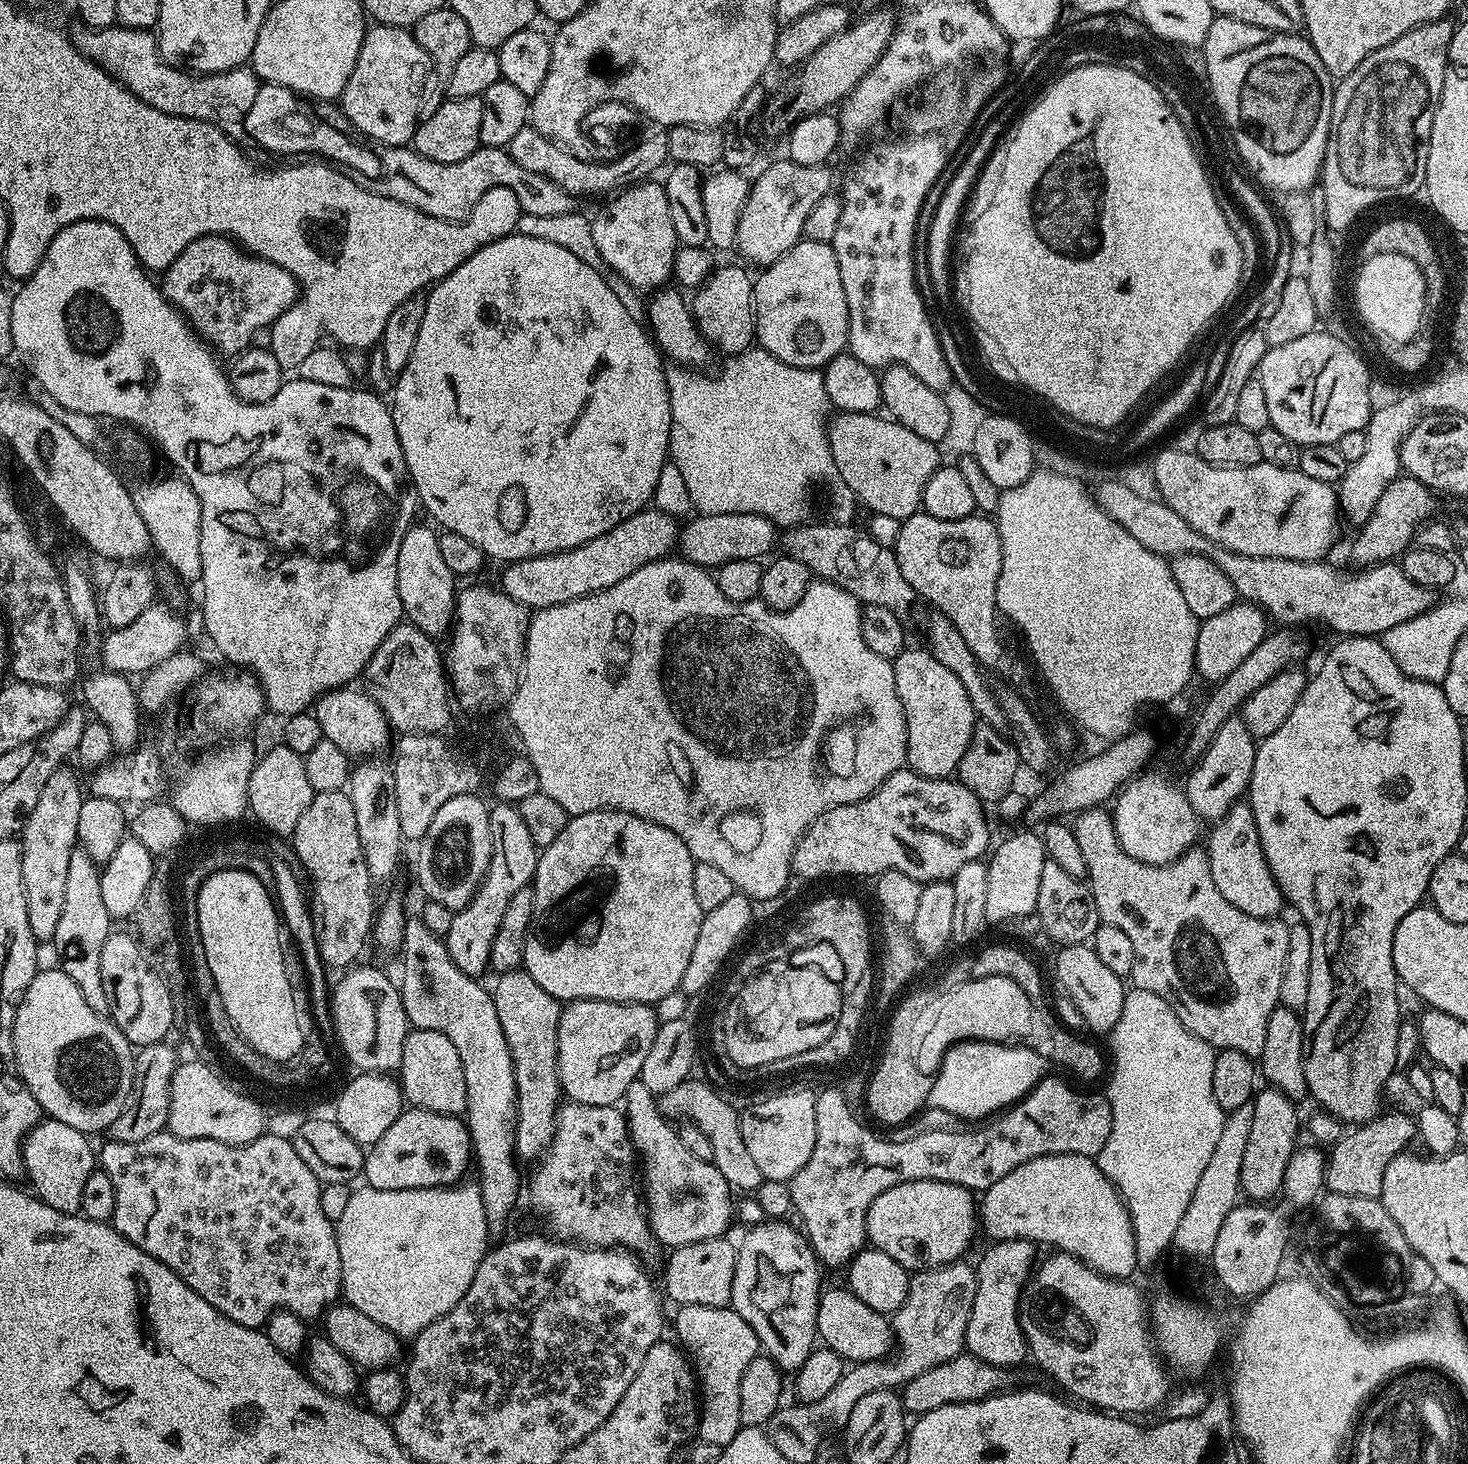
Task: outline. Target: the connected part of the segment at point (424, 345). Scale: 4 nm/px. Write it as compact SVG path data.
M513 234L501 240L484 244L477 252L470 254L470 258L466 258L466 262L462 262L462 266L458 266L446 278L442 278L434 285L426 296L426 315L423 316L422 326L418 329L418 343L414 345L414 354L410 354L410 362L406 362L404 369L395 377L394 387L390 392L391 396L390 407L394 430L398 434L398 442L402 446L402 454L406 458L408 479L418 500L418 495L420 495L425 510L437 520L435 523L443 531L462 534L462 538L470 538L470 542L474 542L474 546L478 546L478 550L482 550L485 557L492 559L493 556L494 559L500 560L499 562L525 560L542 554L570 550L574 546L582 546L582 542L590 542L590 538L598 538L598 534L606 534L606 530L614 530L614 526L618 526L618 522L630 518L635 512L643 512L645 508L649 507L651 500L648 499L652 495L655 497L660 487L658 474L662 474L662 466L669 459L670 394L668 393L666 364L662 359L660 349L656 347L653 337L646 331L645 325L641 321L630 318L630 314L625 311L625 307L621 305L617 296L610 290L610 287L606 286L598 269L586 266L586 262L566 250L565 247L558 246L557 243L546 242L541 238Z

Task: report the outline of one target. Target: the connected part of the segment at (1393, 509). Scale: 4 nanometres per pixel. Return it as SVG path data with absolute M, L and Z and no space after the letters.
M1401 474L1396 479L1390 481L1384 487L1382 498L1374 506L1374 510L1368 513L1367 520L1359 525L1360 533L1352 540L1352 560L1356 563L1357 569L1370 568L1374 564L1386 564L1395 561L1413 543L1416 535L1416 529L1423 524L1425 520L1433 515L1436 508L1432 489L1427 488L1422 482L1418 482L1412 476Z

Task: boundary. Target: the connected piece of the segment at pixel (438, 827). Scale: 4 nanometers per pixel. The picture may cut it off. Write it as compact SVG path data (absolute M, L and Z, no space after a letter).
M476 794L453 796L442 806L438 806L438 814L434 814L434 822L430 822L430 830L418 840L420 849L416 852L416 880L427 899L442 902L442 906L459 910L465 908L474 898L478 886L484 881L486 870L490 866L492 839L490 838L490 822L488 821L489 805L483 804Z

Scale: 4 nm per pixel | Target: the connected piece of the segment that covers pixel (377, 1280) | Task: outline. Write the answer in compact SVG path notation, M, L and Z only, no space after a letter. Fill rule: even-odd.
M461 1182L450 1188L407 1188L406 1190L378 1190L367 1186L357 1187L352 1193L350 1203L346 1205L342 1218L335 1221L338 1258L342 1258L342 1282L340 1286L343 1299L347 1303L353 1304L358 1310L362 1310L362 1314L367 1314L374 1322L378 1322L378 1326L386 1326L386 1330L390 1330L401 1338L415 1338L421 1330L430 1326L430 1322L442 1318L442 1314L449 1312L460 1301L462 1294L466 1294L470 1282L474 1282L474 1274L478 1270L485 1252L489 1251L490 1248L490 1243L488 1244L490 1233L479 1183L468 1183Z

